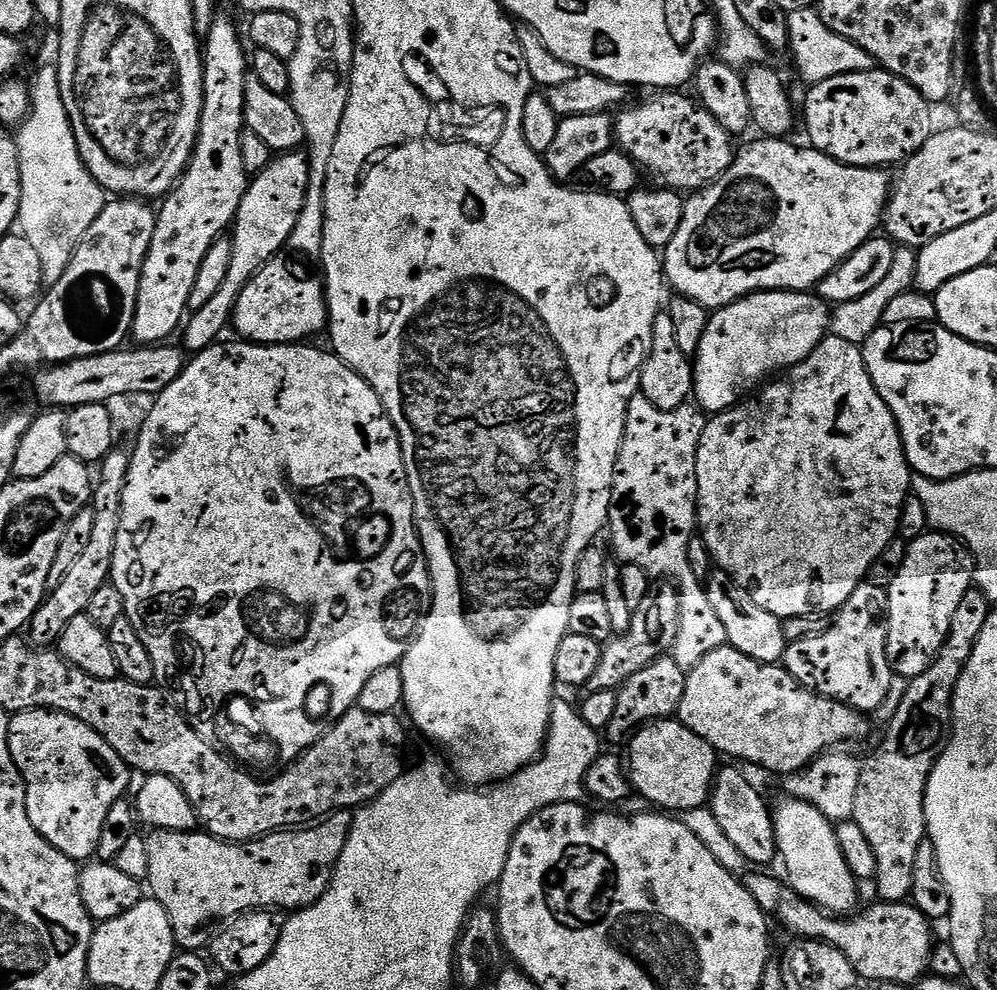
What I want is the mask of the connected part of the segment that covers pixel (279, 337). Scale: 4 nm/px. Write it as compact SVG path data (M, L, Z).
M277 254L266 261L238 294L230 324L236 327L241 341L269 346L308 342L311 336L328 328L328 297L323 279L299 264L304 262L284 255Z

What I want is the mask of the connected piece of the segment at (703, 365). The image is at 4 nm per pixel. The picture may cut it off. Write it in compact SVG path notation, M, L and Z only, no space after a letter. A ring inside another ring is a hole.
M756 292L717 309L709 317L694 357L697 405L708 414L724 412L735 407L764 378L800 364L829 333L831 313L831 307L810 292Z

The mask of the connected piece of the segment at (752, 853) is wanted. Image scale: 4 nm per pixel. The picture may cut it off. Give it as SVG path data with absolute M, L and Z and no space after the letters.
M721 767L712 782L710 809L724 836L752 863L752 866L768 866L777 859L776 831L772 821L773 809L768 808L764 796L736 768Z

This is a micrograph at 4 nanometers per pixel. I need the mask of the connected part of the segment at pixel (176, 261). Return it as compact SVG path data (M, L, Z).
M224 14L217 15L202 40L204 58L204 101L200 133L192 162L184 169L175 188L163 197L156 213L154 238L142 266L131 339L140 346L156 346L181 327L189 311L190 290L198 276L202 258L233 227L239 204L248 190L250 174L242 166L240 135L246 130L244 103L250 60L244 56L236 24Z

